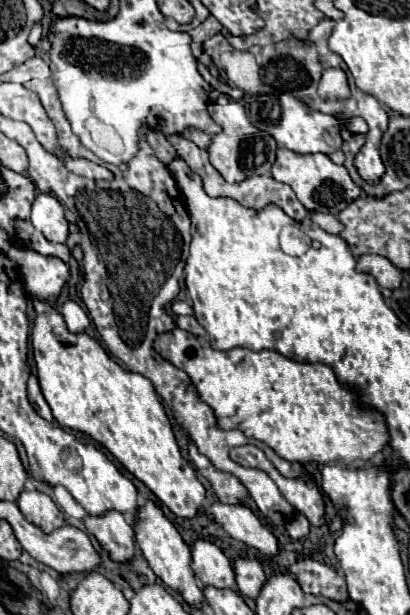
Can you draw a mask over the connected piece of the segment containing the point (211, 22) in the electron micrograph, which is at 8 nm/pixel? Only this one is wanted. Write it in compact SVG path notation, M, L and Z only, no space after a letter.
M208 16L198 28L194 28L194 30L190 30L188 34L192 36L192 40L194 42L206 42L208 38L212 38L216 32L220 32L222 30L222 24L214 18L214 16Z

